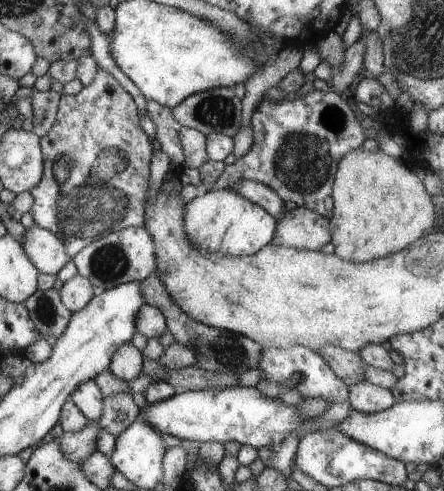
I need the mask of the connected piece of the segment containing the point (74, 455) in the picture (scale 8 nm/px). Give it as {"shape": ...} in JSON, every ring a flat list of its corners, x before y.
{"shape":[[90,422,89,426,77,433,63,433,58,438,62,454,70,462,79,463,96,452,97,432,100,430,97,422]]}

